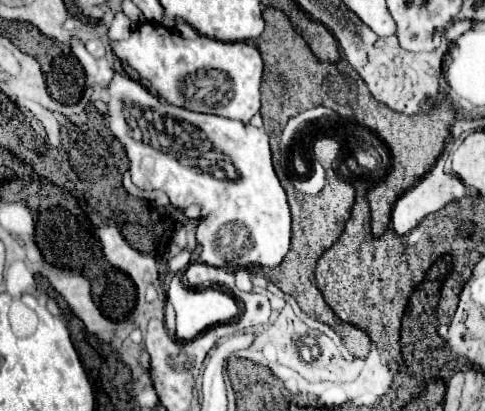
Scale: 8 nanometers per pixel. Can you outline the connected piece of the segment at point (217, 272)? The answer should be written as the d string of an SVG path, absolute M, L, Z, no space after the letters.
M191 263L185 269L185 283L189 287L199 287L199 289L205 289L207 285L225 287L225 281L235 281L229 269L217 269L205 263Z

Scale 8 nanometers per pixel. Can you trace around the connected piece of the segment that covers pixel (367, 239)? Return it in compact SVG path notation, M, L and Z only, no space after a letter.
M359 193L345 231L317 261L315 279L333 313L341 321L365 331L377 349L383 349L381 355L387 359L389 369L397 373L403 365L399 347L401 317L413 289L423 283L429 267L439 259L437 245L433 245L433 233L419 225L403 237L397 237L389 227L383 237L375 239L371 235L369 221L369 203L365 195Z

